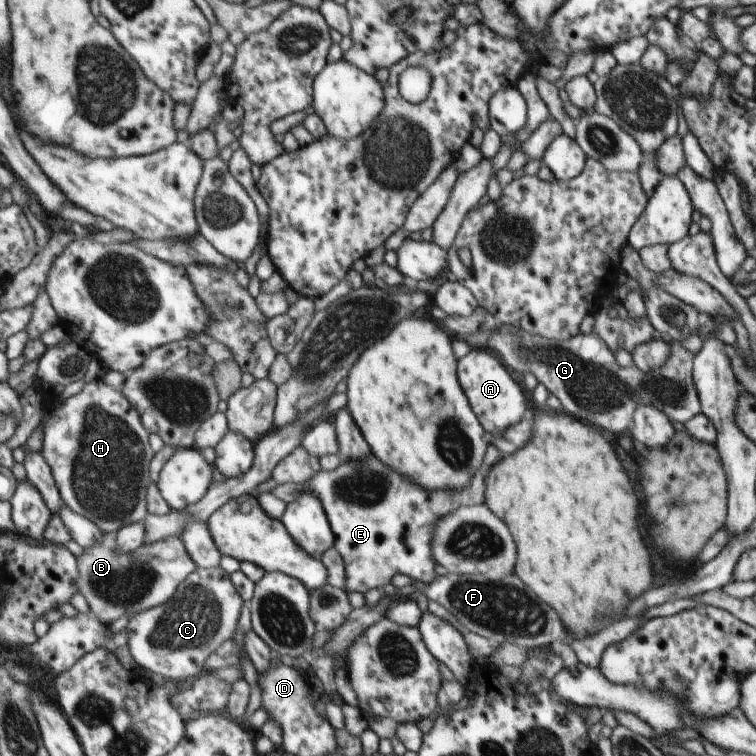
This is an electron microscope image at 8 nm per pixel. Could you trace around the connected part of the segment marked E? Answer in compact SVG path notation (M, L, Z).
M492 443L489 444L480 468L473 474L470 482L462 488L434 489L429 491L418 483L406 480L397 470L384 464L374 453L368 453L364 458L342 461L333 470L322 469L310 480L303 483L284 483L278 485L272 492L285 503L291 503L301 493L313 493L321 502L332 532L335 536L335 549L342 555L347 578L346 592L356 591L366 594L371 588L382 590L390 583L395 574L407 574L415 578L418 584L433 583L438 578L434 568L437 562L433 557L431 543L438 521L446 515L457 511L461 506L485 504L485 480L490 469L504 457Z

